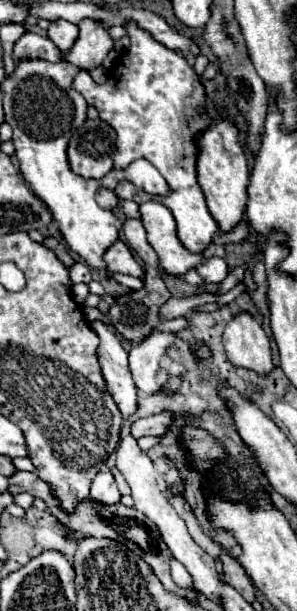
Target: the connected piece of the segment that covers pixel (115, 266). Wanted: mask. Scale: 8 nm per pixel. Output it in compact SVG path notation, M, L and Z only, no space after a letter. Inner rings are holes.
M116 240L104 254L104 260L108 264L108 268L112 272L120 272L120 274L130 274L136 278L144 278L144 268L140 264L140 260L134 256L134 252L122 242Z

